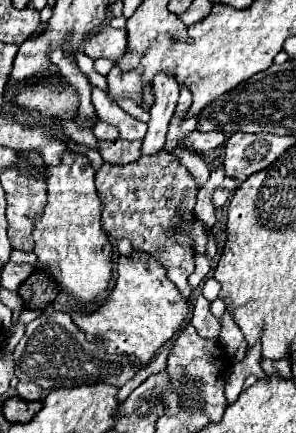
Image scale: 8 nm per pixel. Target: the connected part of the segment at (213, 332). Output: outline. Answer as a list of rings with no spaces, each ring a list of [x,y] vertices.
[[[198,295],[194,301],[194,311],[192,311],[192,321],[190,321],[200,337],[206,339],[218,339],[220,333],[220,323],[210,311],[210,301],[204,295]]]

